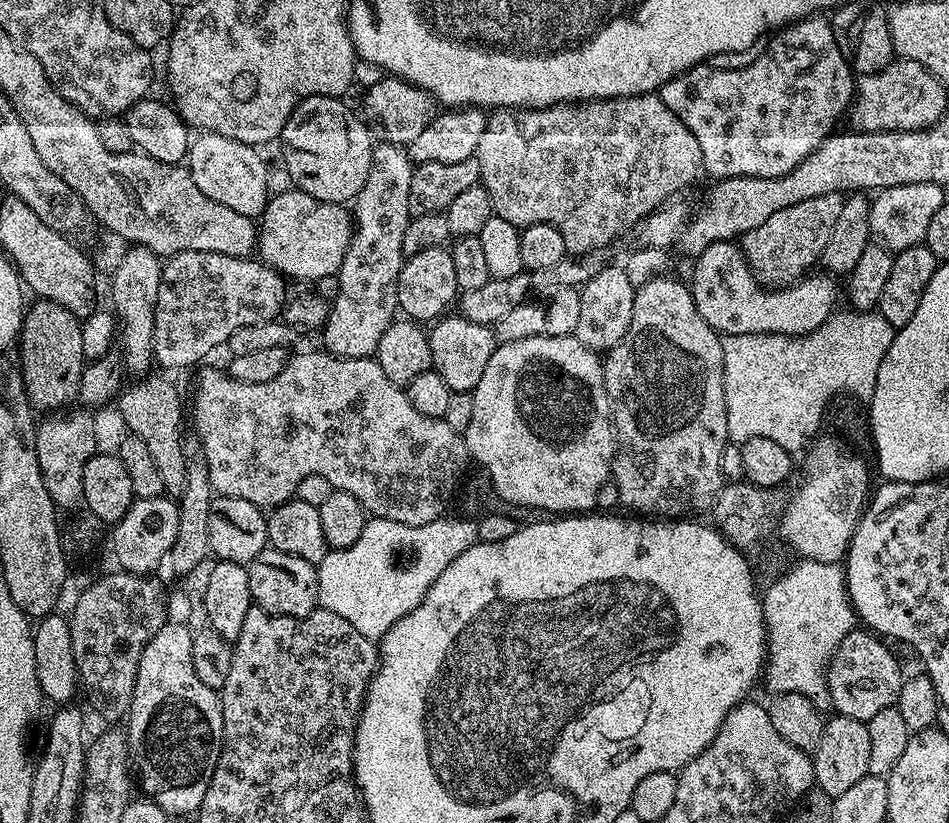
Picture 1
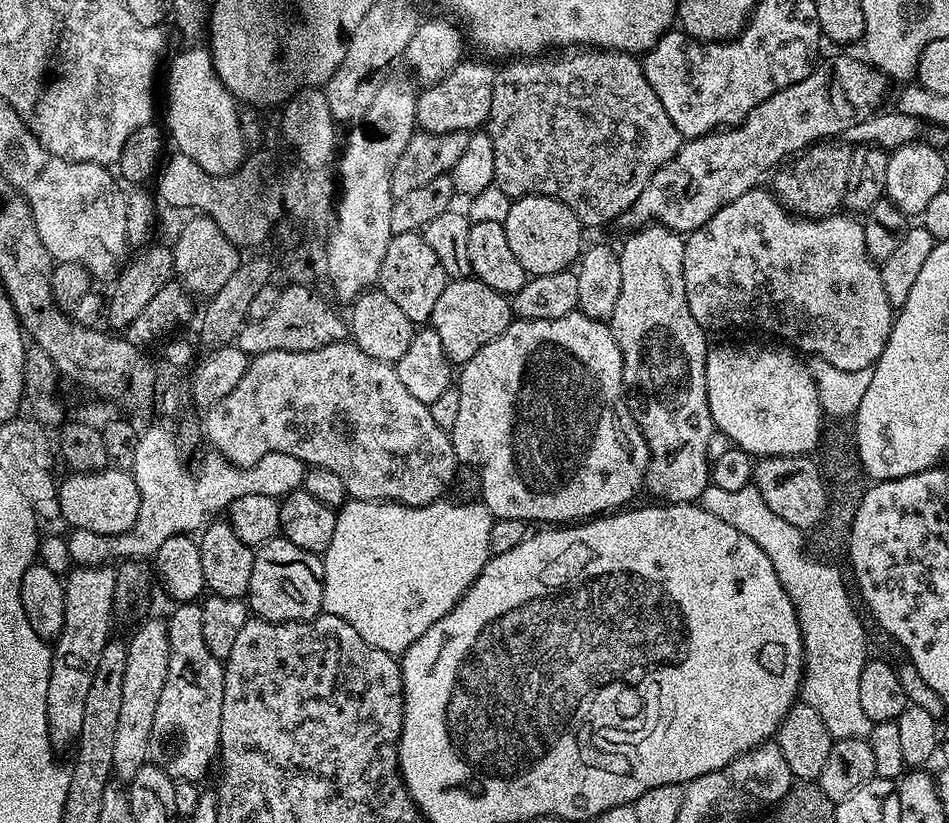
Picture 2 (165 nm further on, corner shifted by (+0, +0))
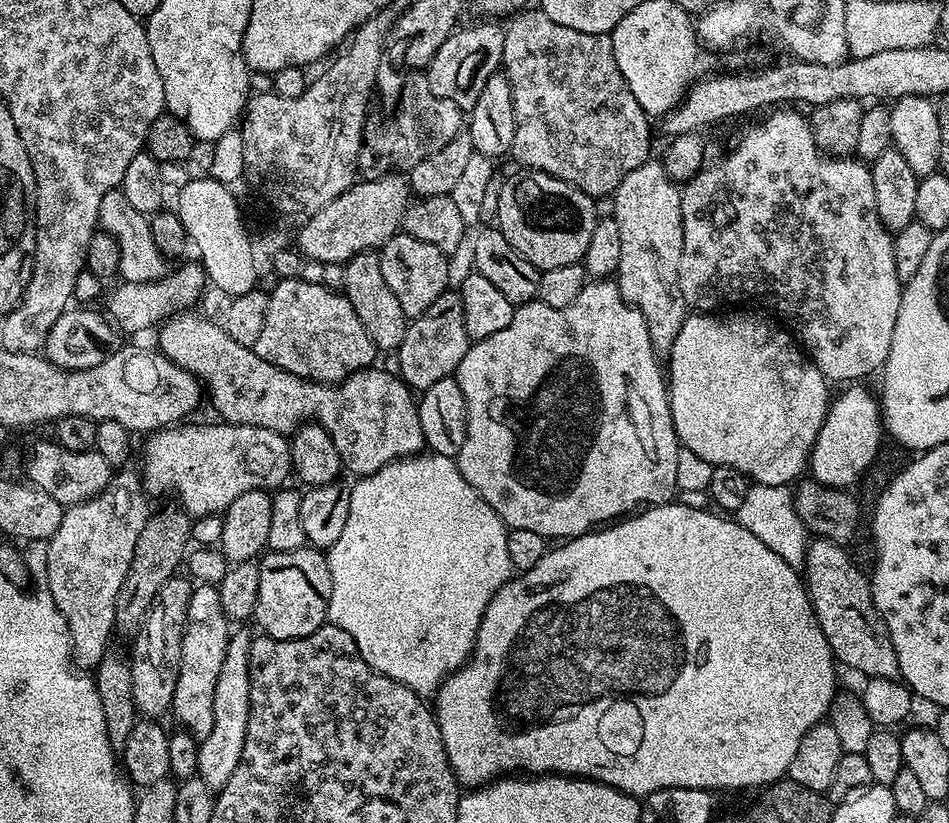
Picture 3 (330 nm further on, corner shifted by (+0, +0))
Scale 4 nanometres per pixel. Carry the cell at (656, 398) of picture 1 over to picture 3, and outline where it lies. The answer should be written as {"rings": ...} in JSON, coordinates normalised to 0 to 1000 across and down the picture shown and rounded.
{"rings":[[[691,192],[684,193],[672,207],[666,207],[647,235],[647,262],[653,269],[655,284],[655,313],[651,332],[653,356],[660,368],[669,369],[681,386],[687,419],[695,430],[708,428],[715,402],[727,383],[727,371],[722,367],[717,346],[721,307],[718,237],[713,220],[704,213],[699,198]]]}

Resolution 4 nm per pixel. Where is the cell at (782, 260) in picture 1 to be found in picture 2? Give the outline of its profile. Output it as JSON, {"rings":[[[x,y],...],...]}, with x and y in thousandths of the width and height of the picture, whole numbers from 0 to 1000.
{"rings":[[[864,173],[849,180],[829,200],[831,204],[827,209],[817,210],[817,237],[831,258],[843,265],[863,265],[884,259],[891,226],[896,221],[897,191],[898,180],[889,173]]]}

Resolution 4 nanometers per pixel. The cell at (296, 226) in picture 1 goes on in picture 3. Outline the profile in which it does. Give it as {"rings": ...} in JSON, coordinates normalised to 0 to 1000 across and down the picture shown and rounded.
{"rings":[[[210,318],[182,324],[176,335],[162,343],[146,345],[132,340],[123,344],[123,350],[115,357],[112,384],[128,405],[152,403],[159,394],[168,395],[187,379],[201,375],[211,360],[211,349],[216,345],[215,326]]]}

